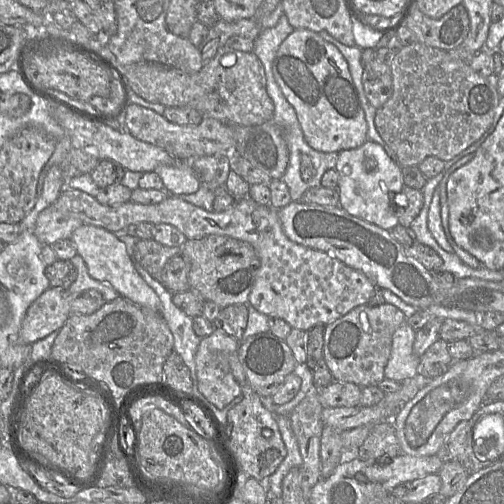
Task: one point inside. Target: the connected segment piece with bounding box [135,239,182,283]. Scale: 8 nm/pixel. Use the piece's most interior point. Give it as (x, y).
(153, 256)

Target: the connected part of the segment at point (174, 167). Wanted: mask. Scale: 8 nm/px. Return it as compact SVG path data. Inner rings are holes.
M176 162L161 165L155 169L164 183L166 191L174 196L192 194L198 191L201 181L188 163Z

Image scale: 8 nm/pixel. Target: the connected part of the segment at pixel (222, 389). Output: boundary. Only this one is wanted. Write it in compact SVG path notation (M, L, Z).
M215 329L201 339L196 352L198 389L219 409L242 394L242 386L235 379L229 365L230 355L237 353L239 345L234 337Z

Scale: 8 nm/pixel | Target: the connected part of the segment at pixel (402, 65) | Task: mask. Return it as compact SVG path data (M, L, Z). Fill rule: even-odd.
M417 42L403 46L395 54L390 69L393 93L389 100L376 110L375 127L382 140L395 153L400 167L419 166L429 156L449 161L478 141L492 124L500 101L496 79L482 77L469 66L468 61L453 58L445 50Z

